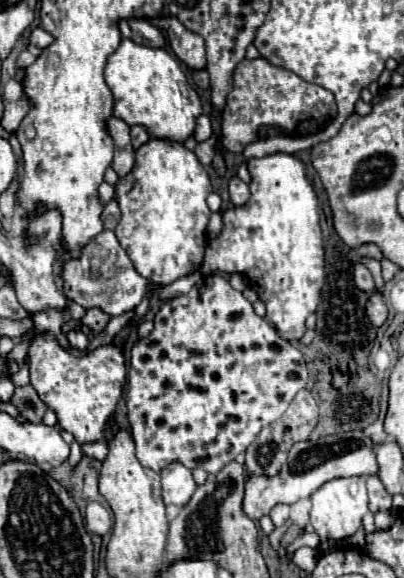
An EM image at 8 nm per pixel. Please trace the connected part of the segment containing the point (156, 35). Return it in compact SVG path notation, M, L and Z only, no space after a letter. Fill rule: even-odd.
M133 18L133 26L129 24L129 20L121 20L119 30L125 38L129 38L137 44L149 44L151 48L165 46L165 38L163 38L161 30L155 28L151 22L147 22L145 18Z

